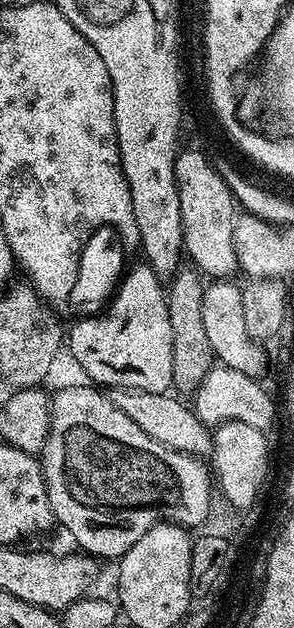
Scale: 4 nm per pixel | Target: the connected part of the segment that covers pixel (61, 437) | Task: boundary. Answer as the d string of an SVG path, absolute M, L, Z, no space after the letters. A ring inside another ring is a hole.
M73 384L51 396L49 436L40 450L39 459L54 521L73 535L82 553L94 558L119 558L127 554L127 550L131 550L147 530L162 522L179 524L186 530L199 527L209 516L213 492L215 496L210 469L206 465L205 469L198 457L171 450L143 434L143 430L139 430L139 426L135 426L119 406L111 403L104 391L88 387Z

